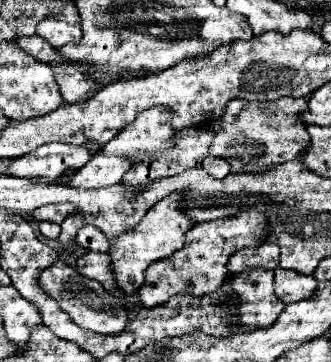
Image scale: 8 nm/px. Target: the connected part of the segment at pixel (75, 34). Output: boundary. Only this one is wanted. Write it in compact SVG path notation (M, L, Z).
M43 19L37 25L37 35L47 39L53 47L61 47L65 43L79 43L81 41L81 27L53 21L53 19Z

